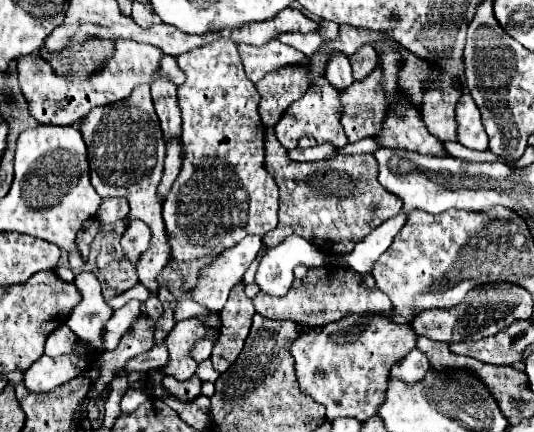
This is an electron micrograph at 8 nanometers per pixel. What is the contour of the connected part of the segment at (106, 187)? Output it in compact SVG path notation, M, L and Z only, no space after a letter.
M139 84L129 98L105 106L93 108L89 116L85 116L79 124L83 140L89 150L91 164L91 184L101 198L121 196L129 202L129 214L125 218L125 226L133 220L143 220L151 230L151 242L147 252L143 252L137 260L139 280L157 290L157 274L171 260L171 246L165 234L165 222L161 216L161 200L157 196L157 186L163 174L163 158L165 158L165 140L153 110L149 84Z

